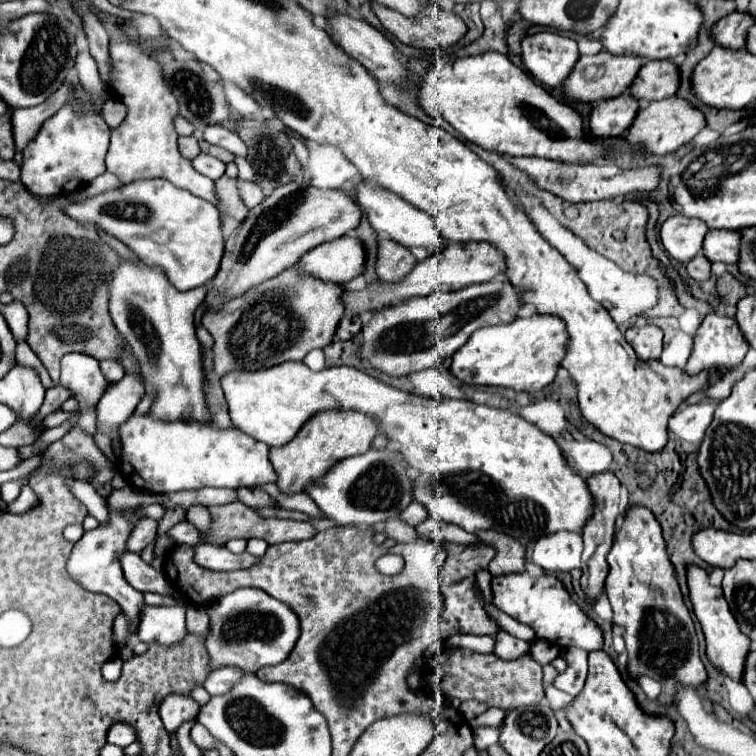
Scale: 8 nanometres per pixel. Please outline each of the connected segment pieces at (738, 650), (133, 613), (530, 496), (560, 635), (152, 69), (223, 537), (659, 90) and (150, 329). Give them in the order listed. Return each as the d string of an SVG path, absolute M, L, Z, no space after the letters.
M697 566L687 568L687 584L689 584L689 592L691 592L693 612L695 612L697 620L701 622L701 628L705 634L709 662L719 672L731 676L735 682L741 682L743 680L743 660L747 660L747 652L751 650L751 640L747 636L743 636L743 632L739 632L739 624L735 624L735 618L731 616L723 590L709 582L709 574L703 568L697 568Z
M123 508L123 510L109 510L109 520L107 524L99 524L95 530L87 530L79 542L75 542L71 558L67 562L67 570L71 574L73 580L77 580L85 590L89 592L99 592L99 594L107 594L109 598L113 598L123 612L127 614L127 618L131 620L131 630L135 632L137 622L139 622L139 610L143 606L143 594L133 590L121 570L119 564L119 556L123 556L123 552L127 550L127 540L133 532L131 520L127 520L127 516L131 516L131 512L139 512L139 508Z
M303 362L277 364L275 368L265 368L259 372L229 372L221 378L221 388L225 392L229 416L235 428L265 442L267 446L287 444L303 422L321 410L341 408L373 414L379 420L379 432L387 434L389 440L399 442L399 452L409 468L419 470L421 474L421 478L413 480L415 500L421 502L435 520L457 524L467 532L493 528L513 538L525 536L537 540L543 534L559 530L581 532L583 524L591 518L595 498L589 494L585 480L579 480L579 476L567 468L559 444L535 424L505 410L495 410L467 400L427 398L401 392L349 366L313 372Z
M527 572L507 574L493 578L491 588L495 606L509 614L511 618L515 618L517 622L531 626L537 638L543 638L559 648L578 647L587 652L603 648L601 628L589 616L585 616L585 612L571 600L569 592L555 576L541 574L533 578Z
M115 28L111 32L109 54L109 84L115 96L127 106L127 118L121 122L119 128L111 132L111 144L105 158L107 170L113 172L121 180L121 184L129 184L141 178L165 178L175 186L187 188L195 196L217 206L215 182L195 172L195 168L191 168L191 162L177 150L179 134L173 122L179 116L179 102L175 100L171 88L167 88L159 62L145 54L141 44L129 40L121 28Z
M231 502L225 506L211 506L211 534L205 536L203 542L219 542L225 544L231 538L261 538L267 544L279 544L279 542L289 542L289 540L307 540L317 534L317 530L309 522L295 522L295 520L281 520L281 518L263 518L259 516L253 508L241 504L241 502Z
M647 60L633 86L631 96L645 102L655 102L673 96L681 84L681 70L671 60Z
M121 260L121 266L113 272L109 314L115 328L131 346L141 370L143 386L153 392L149 414L159 420L195 420L213 426L213 412L209 410L205 394L209 374L203 366L203 346L197 340L193 326L193 314L203 302L203 296L207 296L207 288L211 288L211 284L179 292L167 282L159 268L125 260Z

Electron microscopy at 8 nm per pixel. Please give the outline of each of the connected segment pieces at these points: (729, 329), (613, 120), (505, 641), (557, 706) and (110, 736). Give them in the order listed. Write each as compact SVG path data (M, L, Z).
M713 312L703 318L695 334L693 352L685 370L689 374L699 374L709 368L723 368L723 372L729 372L733 366L741 364L747 350L749 344L737 322Z
M621 94L617 98L609 98L593 108L591 112L591 132L595 138L611 138L621 136L631 128L631 120L639 114L639 102L631 100L631 96Z
M499 632L497 636L497 646L495 646L495 654L503 660L517 660L519 656L525 656L529 654L529 642L525 640L519 640L519 638L513 638L511 634L507 632Z
M545 688L545 690L547 690L547 700L554 711L563 710L574 700L573 696L563 694L559 690L553 690L553 688Z
M115 722L107 732L107 742L121 746L121 748L129 746L135 740L137 740L135 728L131 728L131 724L127 724L127 722Z

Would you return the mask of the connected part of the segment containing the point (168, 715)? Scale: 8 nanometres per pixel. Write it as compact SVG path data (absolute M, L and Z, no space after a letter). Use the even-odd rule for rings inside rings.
M165 696L163 704L159 704L159 716L167 732L177 730L185 720L195 718L199 712L199 704L191 696Z

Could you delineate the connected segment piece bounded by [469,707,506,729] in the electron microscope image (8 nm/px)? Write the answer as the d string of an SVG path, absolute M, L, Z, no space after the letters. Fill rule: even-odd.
M496 707L489 708L486 712L481 714L469 722L472 729L477 728L477 726L488 725L488 726L499 726L500 723L503 722L506 713L502 709L498 709Z

